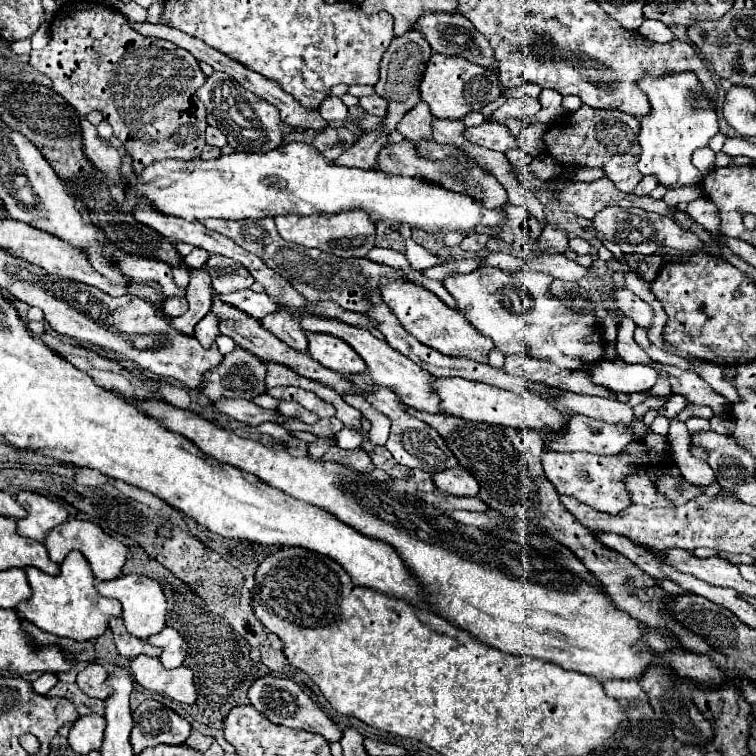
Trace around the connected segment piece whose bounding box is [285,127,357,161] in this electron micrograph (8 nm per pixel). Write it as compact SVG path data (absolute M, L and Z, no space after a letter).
M325 127L321 131L307 129L303 133L297 133L297 131L287 133L285 135L285 143L291 143L291 141L309 143L315 149L321 149L321 155L325 155L327 161L335 161L345 149L355 145L357 137L355 137L355 133L349 127L339 127L339 129Z

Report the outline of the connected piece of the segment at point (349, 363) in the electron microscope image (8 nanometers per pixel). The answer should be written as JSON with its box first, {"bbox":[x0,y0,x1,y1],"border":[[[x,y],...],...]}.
{"bbox":[309,333,365,375],"border":[[[309,333],[309,355],[311,359],[319,361],[323,367],[343,373],[343,375],[355,375],[355,373],[365,373],[365,361],[349,347],[345,341],[323,335],[323,333]]]}

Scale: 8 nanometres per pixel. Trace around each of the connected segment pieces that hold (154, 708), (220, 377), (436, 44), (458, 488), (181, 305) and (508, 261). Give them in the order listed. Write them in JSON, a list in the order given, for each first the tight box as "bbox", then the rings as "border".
[{"bbox":[129,699,191,755],"border":[[[147,699],[133,711],[133,731],[129,741],[133,753],[139,755],[145,747],[155,747],[159,743],[183,745],[189,733],[191,725],[183,717],[163,707],[159,701]]]},{"bbox":[201,347,267,403],"border":[[[235,347],[217,369],[205,373],[201,393],[215,403],[223,397],[253,401],[257,395],[267,393],[265,375],[265,363],[259,357],[247,349]]]},{"bbox":[417,13,497,71],"border":[[[425,13],[423,17],[419,17],[417,21],[419,31],[423,33],[423,37],[427,39],[427,43],[431,45],[433,53],[441,53],[441,55],[455,55],[455,57],[463,57],[475,65],[483,65],[485,69],[493,69],[497,71],[497,61],[493,61],[493,49],[489,45],[489,41],[485,41],[485,37],[481,37],[481,33],[477,33],[477,29],[473,29],[473,23],[455,13]]]},{"bbox":[433,465,479,497],"border":[[[461,465],[447,469],[447,471],[439,471],[433,477],[433,481],[439,491],[449,493],[449,495],[457,495],[457,497],[475,497],[479,491],[475,477],[469,471],[465,471]]]},{"bbox":[161,297,187,317],"border":[[[175,297],[175,299],[167,299],[163,305],[161,305],[163,313],[169,315],[169,317],[179,317],[187,311],[187,299],[181,299],[181,297]]]},{"bbox":[485,253,523,269],"border":[[[489,253],[485,257],[485,265],[493,265],[493,267],[501,267],[501,269],[519,269],[523,265],[521,259],[513,257],[513,255],[505,255],[505,253]]]}]

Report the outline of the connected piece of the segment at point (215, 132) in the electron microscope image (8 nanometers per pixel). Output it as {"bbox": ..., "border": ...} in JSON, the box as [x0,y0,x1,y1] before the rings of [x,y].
{"bbox":[205,127,227,147],"border":[[[207,127],[207,131],[205,131],[205,141],[207,141],[207,145],[215,145],[215,147],[227,145],[225,135],[223,135],[219,129],[215,129],[215,127]]]}

